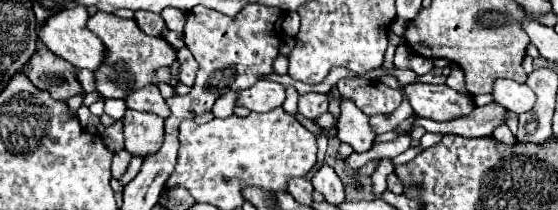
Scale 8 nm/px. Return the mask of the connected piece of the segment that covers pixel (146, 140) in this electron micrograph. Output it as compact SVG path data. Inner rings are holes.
M125 112L125 150L131 156L147 158L159 150L163 144L163 118L149 112Z

